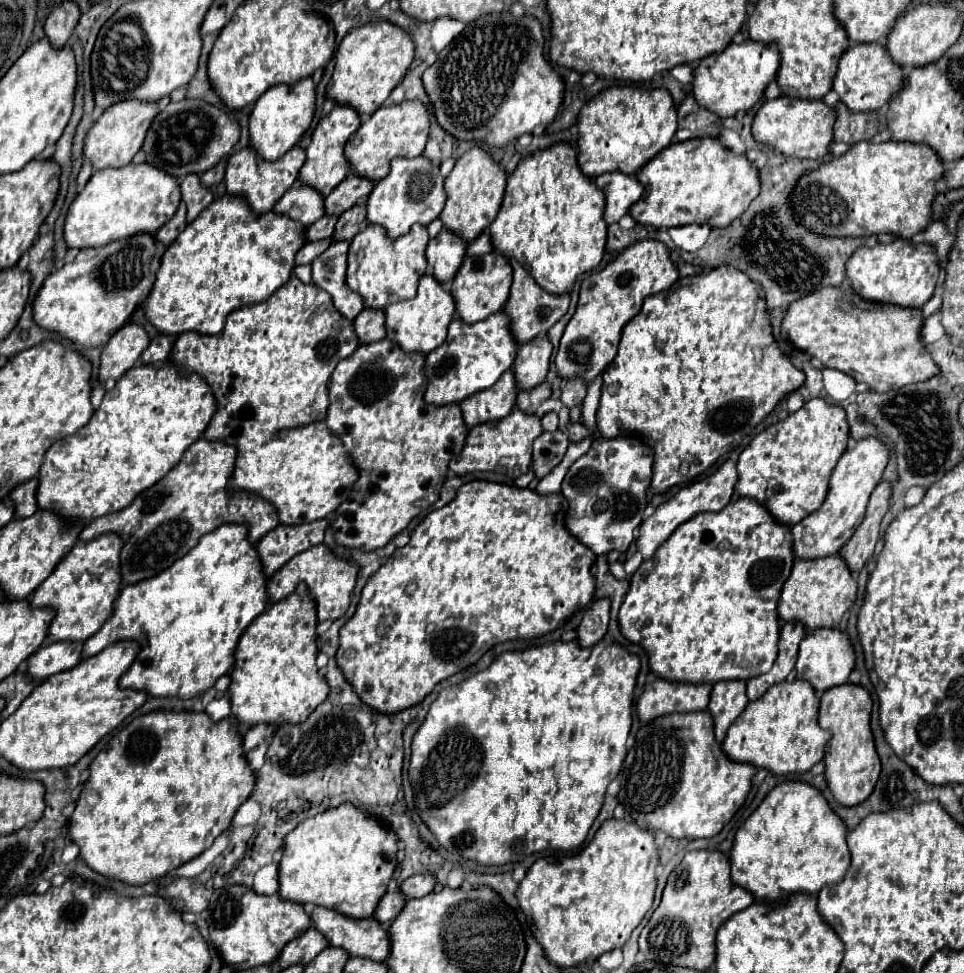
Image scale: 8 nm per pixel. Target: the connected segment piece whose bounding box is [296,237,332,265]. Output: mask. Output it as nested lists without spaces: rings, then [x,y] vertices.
[[[332,237],[328,239],[322,239],[322,241],[312,241],[312,243],[306,243],[300,253],[296,255],[296,265],[306,265],[306,263],[312,263],[320,253],[324,253],[328,247],[330,247],[330,241]]]

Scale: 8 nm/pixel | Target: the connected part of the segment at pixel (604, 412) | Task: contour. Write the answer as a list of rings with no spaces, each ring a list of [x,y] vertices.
[[[720,265],[720,267],[714,267],[708,273],[682,277],[668,291],[646,297],[640,313],[624,325],[618,355],[612,361],[612,365],[608,365],[608,369],[604,371],[602,397],[600,397],[600,405],[598,405],[598,413],[596,413],[598,431],[600,431],[602,437],[608,437],[608,439],[614,439],[614,437],[618,437],[626,431],[632,431],[632,433],[636,433],[644,439],[650,439],[650,447],[654,449],[652,489],[656,493],[664,493],[666,489],[670,489],[674,485],[690,483],[694,477],[698,477],[700,473],[710,469],[716,463],[718,457],[722,457],[724,453],[736,449],[742,443],[742,439],[780,403],[780,399],[784,399],[788,393],[796,391],[804,383],[804,379],[806,379],[804,371],[794,367],[790,357],[786,357],[782,353],[782,349],[778,347],[778,343],[772,335],[772,325],[770,325],[770,317],[768,317],[762,287],[756,281],[752,281],[746,273],[742,273],[738,269],[732,269],[730,265]]]

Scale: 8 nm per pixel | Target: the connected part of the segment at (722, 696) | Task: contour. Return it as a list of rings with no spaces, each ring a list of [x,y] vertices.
[[[720,681],[712,689],[708,711],[714,717],[716,739],[722,741],[726,737],[728,727],[748,705],[746,697],[746,681]]]

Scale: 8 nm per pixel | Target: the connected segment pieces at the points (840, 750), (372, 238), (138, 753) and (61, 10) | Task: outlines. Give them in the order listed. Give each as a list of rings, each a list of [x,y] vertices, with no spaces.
[[[844,683],[828,689],[822,695],[820,725],[824,729],[832,729],[832,739],[824,755],[826,763],[824,775],[838,803],[848,807],[862,803],[872,793],[880,775],[880,759],[874,749],[874,735],[870,729],[870,713],[872,713],[872,697],[868,689],[864,689],[862,685]]]
[[[368,225],[350,243],[348,251],[348,287],[360,293],[366,307],[386,309],[390,303],[412,299],[416,295],[418,279],[426,271],[426,245],[430,237],[424,225],[414,225],[404,237],[390,239],[382,225]]]
[[[152,711],[152,713],[146,713],[146,715],[138,715],[122,731],[118,731],[112,737],[112,741],[108,743],[108,747],[104,751],[100,751],[98,757],[92,761],[90,779],[86,781],[82,795],[76,801],[76,811],[70,817],[72,827],[70,827],[68,837],[80,847],[80,857],[96,873],[120,879],[120,881],[124,881],[128,885],[144,885],[148,881],[154,881],[154,879],[160,879],[160,877],[168,875],[172,869],[184,865],[186,861],[198,857],[208,847],[212,847],[214,839],[230,827],[232,817],[238,811],[238,807],[250,797],[250,793],[254,789],[254,783],[256,783],[256,773],[250,769],[250,765],[248,765],[248,761],[244,757],[242,735],[240,735],[238,727],[230,719],[212,721],[208,717],[208,713],[204,713],[204,711],[200,711],[200,713],[194,713],[194,711]]]
[[[62,1],[52,9],[44,23],[46,37],[52,41],[54,47],[64,47],[80,19],[80,9],[74,1]]]

